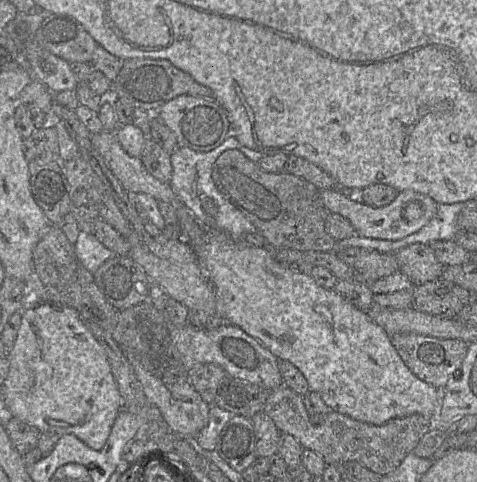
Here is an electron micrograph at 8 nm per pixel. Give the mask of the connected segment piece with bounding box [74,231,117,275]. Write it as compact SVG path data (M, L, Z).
M80 231L74 244L74 251L80 265L92 275L108 259L117 255L105 247L94 235Z

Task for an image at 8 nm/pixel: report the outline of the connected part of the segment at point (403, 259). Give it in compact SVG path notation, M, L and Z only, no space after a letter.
M410 244L398 250L394 255L399 271L404 273L415 286L438 279L443 275L444 266L427 244Z

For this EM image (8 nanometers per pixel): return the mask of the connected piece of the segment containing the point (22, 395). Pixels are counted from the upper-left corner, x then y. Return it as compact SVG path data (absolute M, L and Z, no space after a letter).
M33 297L29 299L29 302L22 310L21 325L14 345L7 350L7 357L10 363L10 368L8 376L3 384L4 400L13 417L36 427L40 432L56 432L60 435L75 435L94 450L100 450L104 446L109 437L114 421L119 411L123 408L123 401L103 347L93 336L92 332L86 327L79 313L75 309L49 300L37 300L37 298Z

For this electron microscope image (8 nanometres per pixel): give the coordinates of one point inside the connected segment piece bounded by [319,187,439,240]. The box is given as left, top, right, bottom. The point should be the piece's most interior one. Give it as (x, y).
(410, 210)

